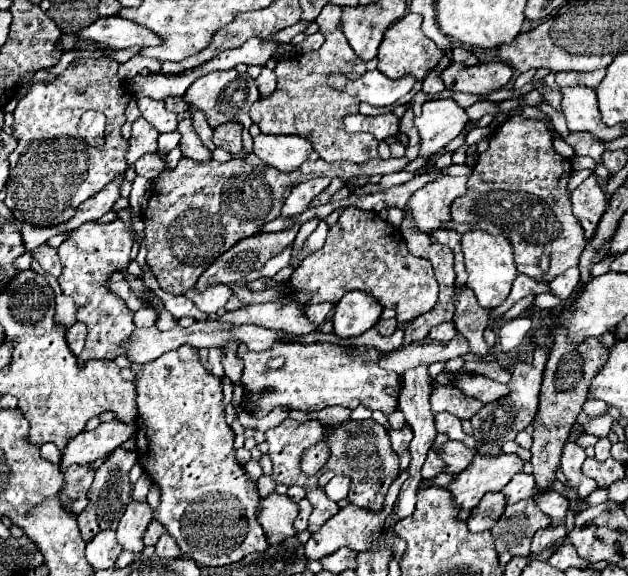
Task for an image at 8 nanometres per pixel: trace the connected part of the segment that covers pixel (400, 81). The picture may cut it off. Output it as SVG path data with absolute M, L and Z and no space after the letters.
M378 70L366 72L362 78L350 82L340 74L330 76L330 86L346 90L350 94L356 94L360 102L368 102L372 106L392 106L396 104L404 94L408 94L414 86L414 76L406 74L402 78L388 78Z

